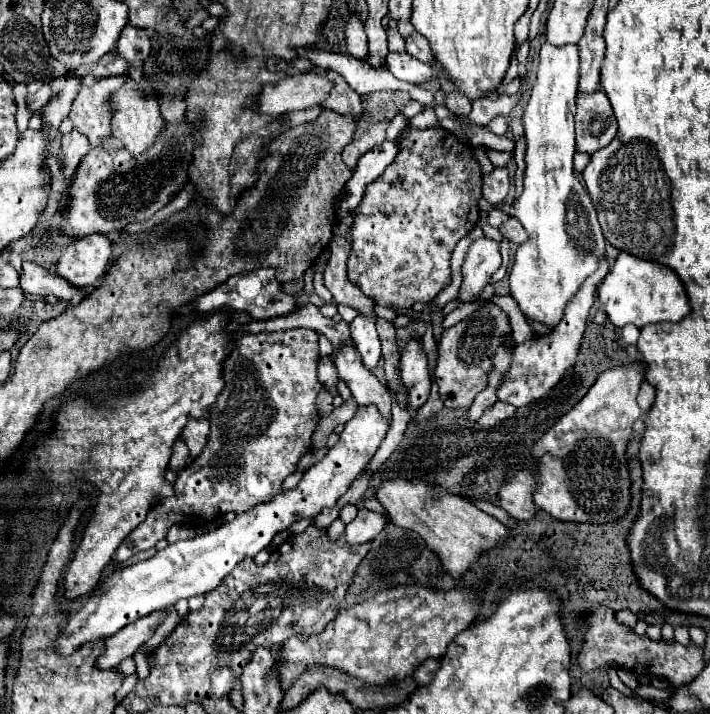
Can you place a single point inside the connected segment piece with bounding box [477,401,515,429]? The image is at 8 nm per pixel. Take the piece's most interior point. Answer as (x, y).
(499, 411)

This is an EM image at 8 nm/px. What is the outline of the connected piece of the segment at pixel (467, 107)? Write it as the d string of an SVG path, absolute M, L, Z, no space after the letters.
M445 93L443 105L457 115L467 115L471 111L471 103L465 97L461 97L461 93Z

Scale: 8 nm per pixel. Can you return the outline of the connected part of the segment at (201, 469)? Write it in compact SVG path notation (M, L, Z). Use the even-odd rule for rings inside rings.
M287 329L271 333L249 333L235 341L233 353L225 361L225 389L221 391L217 403L209 413L211 435L201 457L191 461L185 471L179 473L175 481L175 493L159 501L147 515L147 519L137 525L119 545L115 561L123 563L133 553L155 547L157 541L167 537L171 525L185 525L199 529L211 523L223 513L243 513L263 501L271 501L281 491L281 483L287 475L297 469L299 459L311 449L311 435L317 427L317 407L315 399L321 389L317 381L317 361L319 361L319 335L311 329Z

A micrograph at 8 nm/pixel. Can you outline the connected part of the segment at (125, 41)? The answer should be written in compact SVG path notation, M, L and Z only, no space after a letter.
M125 25L117 41L117 55L123 57L125 61L133 61L133 59L145 59L149 51L151 51L151 41L147 33L143 29Z

